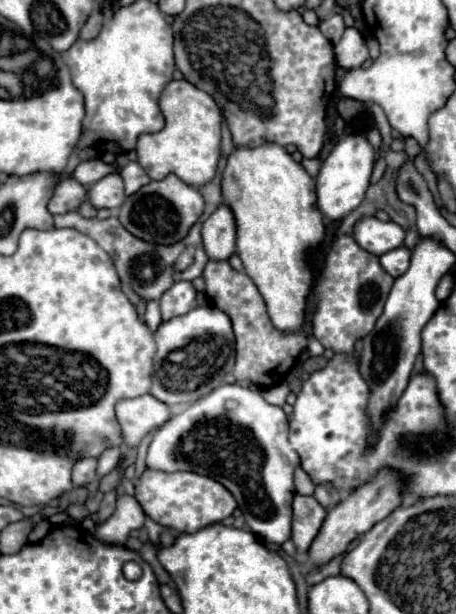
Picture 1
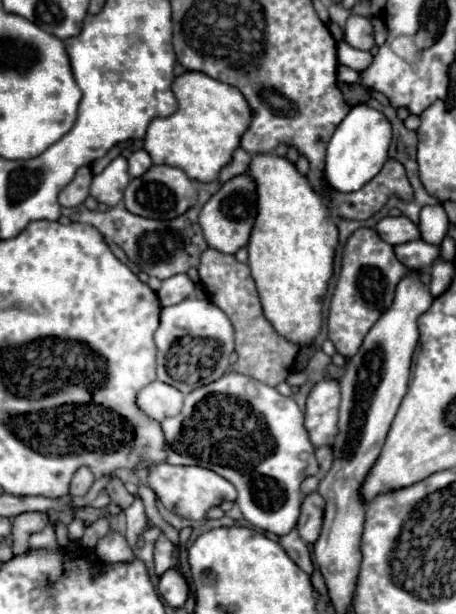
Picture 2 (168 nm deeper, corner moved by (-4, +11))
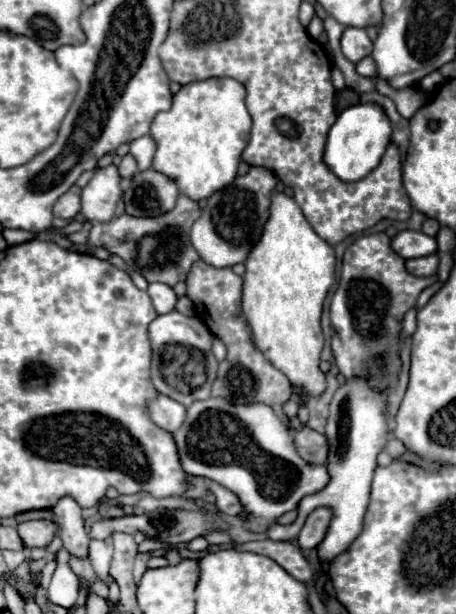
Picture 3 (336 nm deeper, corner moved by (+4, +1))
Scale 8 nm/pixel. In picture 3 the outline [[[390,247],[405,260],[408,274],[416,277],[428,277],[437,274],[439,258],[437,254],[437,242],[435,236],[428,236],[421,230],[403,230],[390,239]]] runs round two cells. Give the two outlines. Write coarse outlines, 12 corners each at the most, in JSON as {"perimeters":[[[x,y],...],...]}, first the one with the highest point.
{"perimeters":[[[403,230],[390,247],[404,260],[437,253],[435,236]],[[437,253],[405,260],[408,274],[437,274]]]}

